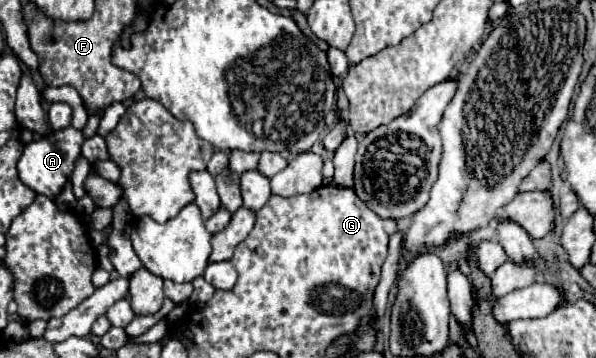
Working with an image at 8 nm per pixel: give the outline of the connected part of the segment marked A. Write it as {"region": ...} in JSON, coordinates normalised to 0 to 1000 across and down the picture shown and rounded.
{"region":[[[109,355],[99,366],[86,366],[86,388],[62,388],[49,405],[42,405],[42,422],[29,455],[32,472],[32,500],[52,522],[59,539],[79,545],[86,556],[99,550],[106,534],[106,511],[112,511],[119,500],[122,466],[129,455],[129,444],[136,439],[136,405],[143,399],[143,377],[139,366],[126,360],[126,355]]]}

